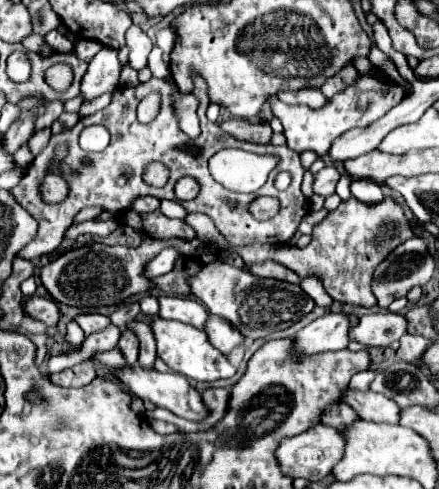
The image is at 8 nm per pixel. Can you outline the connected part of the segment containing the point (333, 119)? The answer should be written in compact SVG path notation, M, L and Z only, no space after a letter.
M362 75L362 79L356 85L350 85L346 91L342 91L340 95L330 99L328 105L324 105L322 109L310 109L306 105L286 105L278 97L272 97L270 105L272 105L274 115L284 125L284 135L286 135L288 147L292 151L302 153L302 151L310 149L310 151L316 151L318 157L324 157L328 153L332 141L338 135L342 135L354 127L368 127L370 123L374 123L376 119L386 115L394 105L398 105L402 101L402 97L404 97L402 87L388 87L374 77Z

